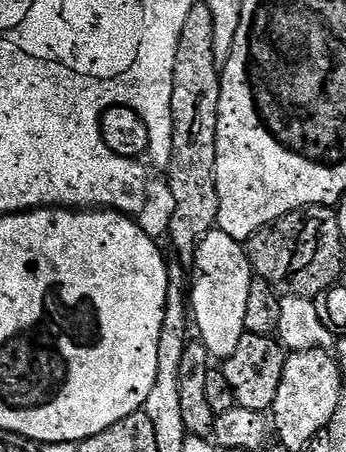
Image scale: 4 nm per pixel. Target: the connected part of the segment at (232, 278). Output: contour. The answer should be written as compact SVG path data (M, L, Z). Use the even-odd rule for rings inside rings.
M212 230L198 242L198 252L194 254L193 270L198 270L198 276L193 276L192 290L188 295L188 303L192 308L192 323L198 327L197 338L208 349L215 360L225 361L236 353L236 345L240 345L240 337L247 334L244 325L244 313L248 309L248 289L256 278L251 266L247 248L239 240L228 237L228 233Z

